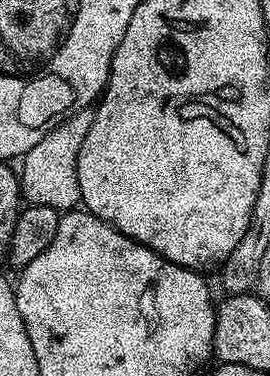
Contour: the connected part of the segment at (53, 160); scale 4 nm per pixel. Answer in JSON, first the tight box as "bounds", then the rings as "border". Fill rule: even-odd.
{"bounds":[19,110,93,212],"border":[[[80,110],[67,120],[60,122],[35,148],[31,148],[20,159],[19,181],[21,197],[30,206],[55,208],[59,212],[68,212],[80,203],[79,192],[79,148],[83,148],[83,140],[87,140],[87,132],[91,132],[93,110]]]}

